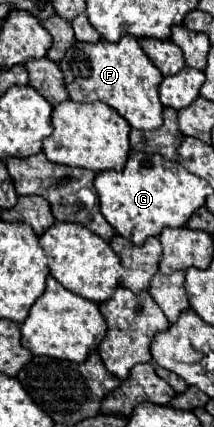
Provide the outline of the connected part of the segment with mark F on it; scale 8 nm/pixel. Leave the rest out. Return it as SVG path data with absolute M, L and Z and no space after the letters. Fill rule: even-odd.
M126 36L126 38L122 38L120 42L114 42L114 44L110 44L106 40L100 40L96 44L78 42L62 58L60 70L64 72L66 88L68 88L68 94L70 94L72 100L76 100L76 102L96 102L96 100L100 100L100 102L112 106L136 130L156 130L156 128L162 126L162 122L164 122L162 120L164 106L162 106L160 96L158 96L158 86L164 80L164 76L152 64L152 60L144 54L144 50L140 48L140 44L138 44L138 40L134 36Z

